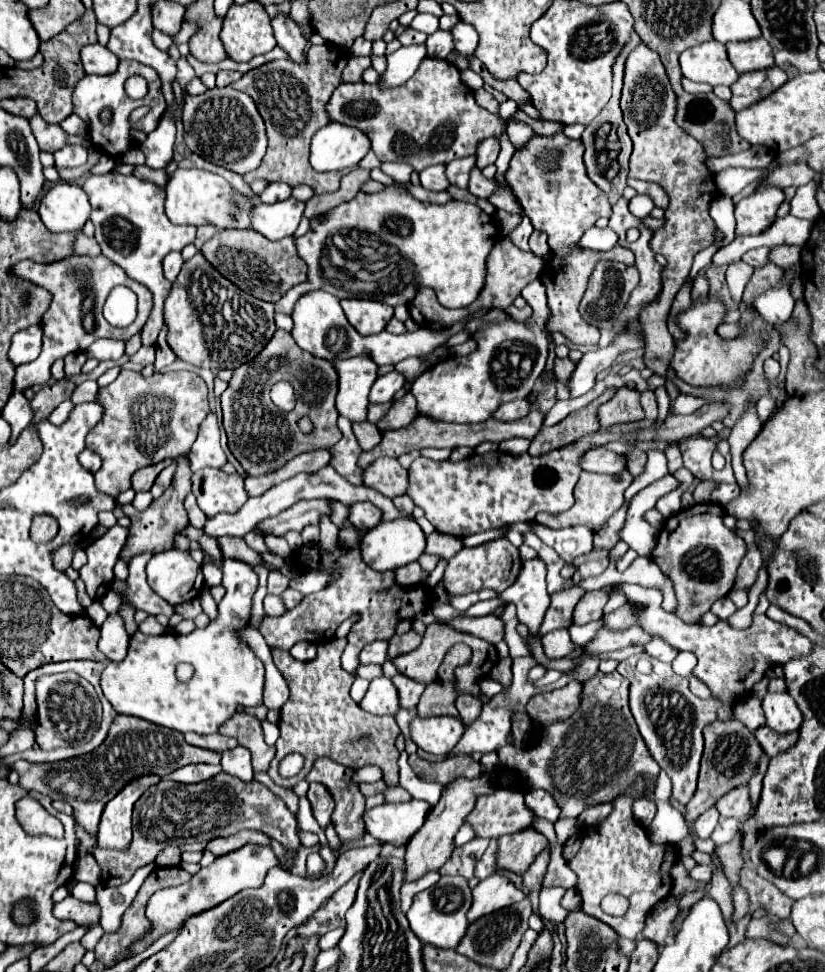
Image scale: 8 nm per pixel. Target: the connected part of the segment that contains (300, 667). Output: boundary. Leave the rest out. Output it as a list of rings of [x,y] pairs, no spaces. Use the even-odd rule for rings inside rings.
[[[335,636],[319,646],[319,654],[311,662],[299,662],[287,650],[271,652],[275,666],[283,674],[283,678],[287,678],[291,692],[289,700],[281,708],[281,720],[279,720],[281,738],[277,740],[277,754],[269,768],[269,776],[275,780],[275,784],[283,788],[293,788],[299,780],[303,780],[311,764],[319,756],[331,758],[347,768],[361,768],[367,764],[375,764],[383,770],[383,782],[389,788],[399,786],[399,768],[397,768],[399,752],[395,748],[399,726],[393,716],[371,716],[369,712],[363,712],[357,706],[357,702],[351,700],[349,688],[355,676],[343,672],[341,668],[339,658],[343,650],[345,650],[345,638]],[[289,752],[299,752],[305,758],[305,764],[297,776],[283,778],[279,774],[279,762]]]

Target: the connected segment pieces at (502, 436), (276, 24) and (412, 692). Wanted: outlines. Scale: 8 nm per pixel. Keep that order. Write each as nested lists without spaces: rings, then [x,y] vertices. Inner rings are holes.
[[[531,410],[531,416],[527,416],[527,420],[515,420],[515,424],[499,424],[497,420],[485,420],[485,422],[477,422],[477,424],[451,424],[451,422],[441,422],[441,420],[429,420],[425,416],[417,416],[409,426],[399,428],[399,430],[387,430],[381,436],[381,444],[377,444],[373,450],[369,452],[361,452],[357,466],[359,468],[367,468],[373,460],[377,460],[379,456],[391,456],[391,458],[399,458],[405,452],[411,450],[421,450],[427,446],[435,446],[435,448],[459,448],[459,446],[479,446],[481,442],[503,442],[509,438],[527,438],[533,440],[537,436],[537,432],[541,430],[545,420],[545,412],[541,410]]]
[[[279,16],[271,24],[275,30],[277,44],[279,44],[279,48],[283,48],[287,52],[289,60],[293,60],[295,64],[307,64],[307,56],[305,56],[307,40],[301,36],[299,28],[295,28],[295,24],[291,24],[291,18]]]
[[[397,674],[393,678],[393,684],[399,692],[399,706],[401,708],[415,708],[423,690],[425,690],[425,686],[419,684],[419,682],[413,682],[411,678],[407,678],[403,674]]]

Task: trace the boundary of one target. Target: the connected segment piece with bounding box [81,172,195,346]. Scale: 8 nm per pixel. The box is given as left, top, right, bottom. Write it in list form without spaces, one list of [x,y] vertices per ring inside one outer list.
[[[109,172],[101,178],[85,178],[81,188],[89,196],[95,240],[99,242],[103,256],[119,264],[129,278],[147,286],[153,294],[153,308],[141,330],[141,342],[143,346],[155,346],[163,326],[163,300],[167,298],[167,288],[171,288],[171,282],[163,276],[161,260],[169,252],[181,252],[183,246],[191,244],[195,240],[195,226],[171,224],[163,212],[163,188],[135,176]]]

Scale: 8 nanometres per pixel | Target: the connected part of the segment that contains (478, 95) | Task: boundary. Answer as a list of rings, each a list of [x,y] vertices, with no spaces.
[[[475,90],[475,100],[477,100],[477,104],[479,106],[483,106],[483,108],[487,108],[491,114],[497,114],[497,110],[499,110],[499,104],[497,104],[497,100],[487,92],[487,90]]]

